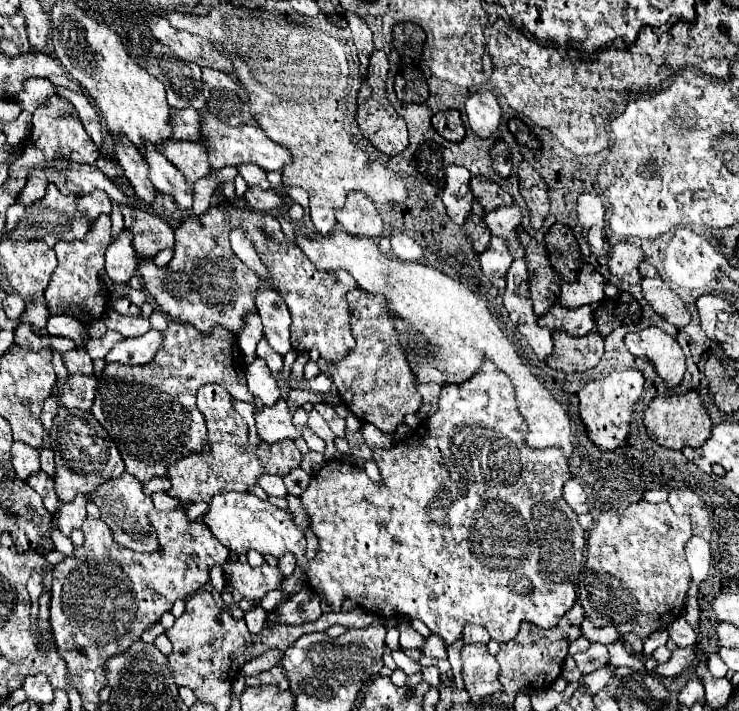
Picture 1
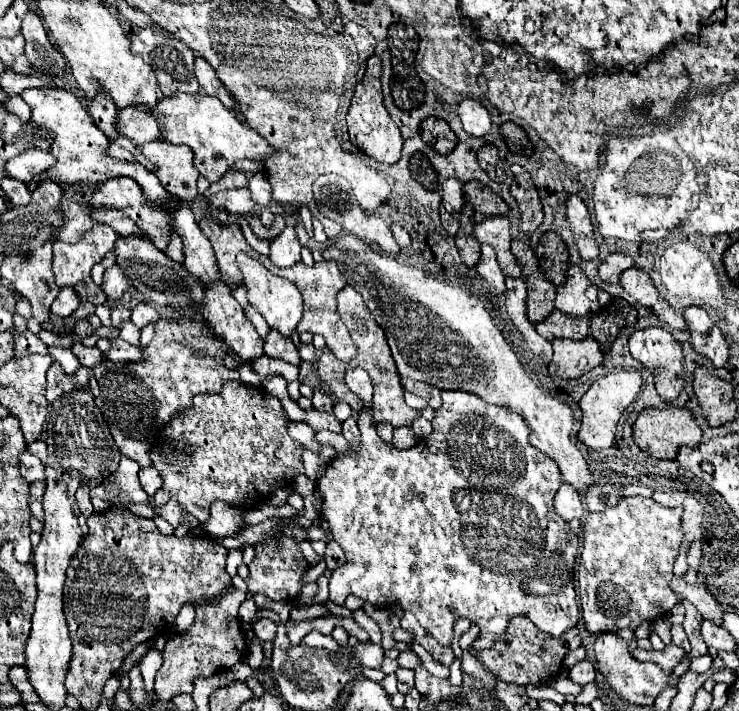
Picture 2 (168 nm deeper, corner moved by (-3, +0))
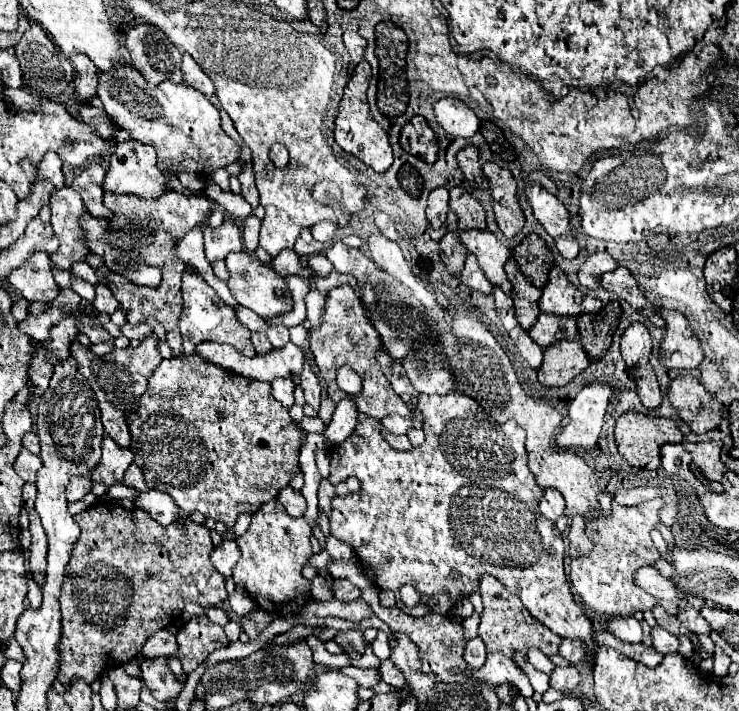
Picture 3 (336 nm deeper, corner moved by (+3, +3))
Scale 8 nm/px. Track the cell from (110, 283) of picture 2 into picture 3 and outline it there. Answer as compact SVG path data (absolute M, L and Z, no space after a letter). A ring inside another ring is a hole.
M96 284L96 298L92 302L92 306L98 310L98 312L106 312L106 314L112 314L116 308L118 308L118 300L114 298L112 290L106 286L106 284Z

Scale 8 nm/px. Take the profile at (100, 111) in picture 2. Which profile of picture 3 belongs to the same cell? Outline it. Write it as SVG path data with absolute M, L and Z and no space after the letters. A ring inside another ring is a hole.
M74 54L70 60L72 60L72 66L74 66L74 86L76 86L76 92L88 104L96 96L96 90L98 90L98 70L96 70L94 62L88 56Z

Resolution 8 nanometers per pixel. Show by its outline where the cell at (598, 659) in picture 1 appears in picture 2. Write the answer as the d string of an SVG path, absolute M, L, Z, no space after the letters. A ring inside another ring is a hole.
M580 661L576 663L570 671L568 671L568 677L578 683L578 685L586 685L586 683L592 683L594 677L596 677L596 667L592 661Z

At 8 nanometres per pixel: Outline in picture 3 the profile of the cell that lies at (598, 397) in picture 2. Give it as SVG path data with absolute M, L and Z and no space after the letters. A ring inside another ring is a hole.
M592 382L584 386L568 408L570 422L556 438L558 446L562 448L596 446L602 432L604 412L612 396L614 386L608 382Z

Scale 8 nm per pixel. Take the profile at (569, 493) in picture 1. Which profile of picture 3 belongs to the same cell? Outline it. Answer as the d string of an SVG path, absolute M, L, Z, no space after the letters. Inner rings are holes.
M546 488L544 496L540 500L540 512L548 520L556 522L562 516L562 508L566 508L566 500L562 500L562 494L558 490L554 490L554 488Z

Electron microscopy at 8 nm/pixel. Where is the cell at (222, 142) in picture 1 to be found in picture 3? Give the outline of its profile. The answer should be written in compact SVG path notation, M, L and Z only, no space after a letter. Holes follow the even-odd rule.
M128 64L98 72L98 76L98 98L102 100L104 110L132 138L154 146L160 168L210 176L216 168L238 160L240 146L222 130L220 112L206 96L202 96L202 92L174 82L148 86L142 74Z

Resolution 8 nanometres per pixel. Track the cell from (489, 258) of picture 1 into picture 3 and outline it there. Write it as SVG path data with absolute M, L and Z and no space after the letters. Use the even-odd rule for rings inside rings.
M468 254L466 258L466 264L464 264L464 270L460 274L460 280L468 286L468 288L474 288L474 290L480 290L484 294L490 294L494 290L494 286L490 286L490 280L486 280L478 260L474 260L474 256Z

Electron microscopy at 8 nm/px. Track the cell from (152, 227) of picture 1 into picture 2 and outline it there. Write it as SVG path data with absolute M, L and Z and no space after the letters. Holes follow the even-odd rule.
M92 209L92 219L98 221L98 223L110 225L120 237L128 237L132 233L142 237L142 233L136 227L136 223L126 213L118 211L118 209Z

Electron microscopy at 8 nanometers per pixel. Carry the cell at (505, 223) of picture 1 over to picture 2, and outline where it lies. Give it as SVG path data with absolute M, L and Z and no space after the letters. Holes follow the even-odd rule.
M492 217L484 223L476 223L474 231L480 243L488 243L496 251L496 259L506 277L520 277L520 267L510 253L510 219L508 217Z

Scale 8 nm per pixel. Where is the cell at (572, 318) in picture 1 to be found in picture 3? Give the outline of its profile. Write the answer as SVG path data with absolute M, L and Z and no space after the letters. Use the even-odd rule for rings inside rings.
M542 312L528 334L538 346L546 348L560 340L574 340L578 336L578 326L576 326L576 318Z

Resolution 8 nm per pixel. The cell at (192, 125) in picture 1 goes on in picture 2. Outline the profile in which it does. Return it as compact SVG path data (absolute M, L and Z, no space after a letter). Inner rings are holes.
M124 107L122 111L118 111L116 129L134 143L148 143L152 139L160 139L156 117L138 107Z

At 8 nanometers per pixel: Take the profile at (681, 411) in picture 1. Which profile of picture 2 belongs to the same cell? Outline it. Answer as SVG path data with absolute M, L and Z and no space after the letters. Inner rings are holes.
M646 409L638 415L638 419L632 425L634 431L634 441L636 445L650 457L654 459L676 459L676 451L682 445L688 447L698 447L700 445L700 437L702 431L696 425L696 421L692 419L692 413L688 409Z

